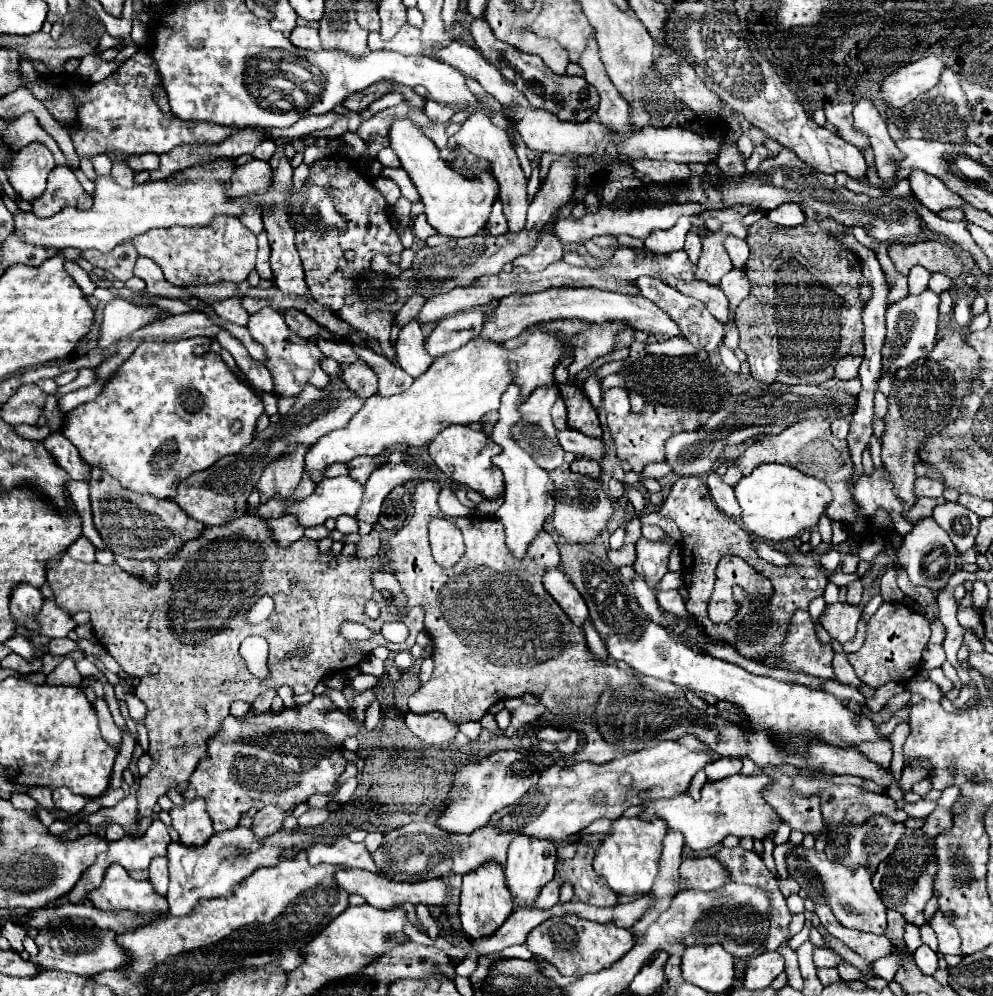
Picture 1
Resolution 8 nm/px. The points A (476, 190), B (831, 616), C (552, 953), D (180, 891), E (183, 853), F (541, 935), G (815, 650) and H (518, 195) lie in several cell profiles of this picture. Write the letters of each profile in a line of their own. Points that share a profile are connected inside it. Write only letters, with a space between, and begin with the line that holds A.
A
B
C F
D E
G
H

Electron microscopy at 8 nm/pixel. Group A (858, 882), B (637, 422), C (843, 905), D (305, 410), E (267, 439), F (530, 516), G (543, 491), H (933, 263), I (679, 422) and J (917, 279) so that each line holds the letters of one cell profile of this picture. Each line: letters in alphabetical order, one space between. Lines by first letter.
A C
B I
D E
F G
H
J

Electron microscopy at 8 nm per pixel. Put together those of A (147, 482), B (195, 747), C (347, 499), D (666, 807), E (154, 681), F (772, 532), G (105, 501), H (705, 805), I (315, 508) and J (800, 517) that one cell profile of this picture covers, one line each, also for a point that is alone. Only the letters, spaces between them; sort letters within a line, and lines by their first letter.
A
B E
C I
D H
F J
G

